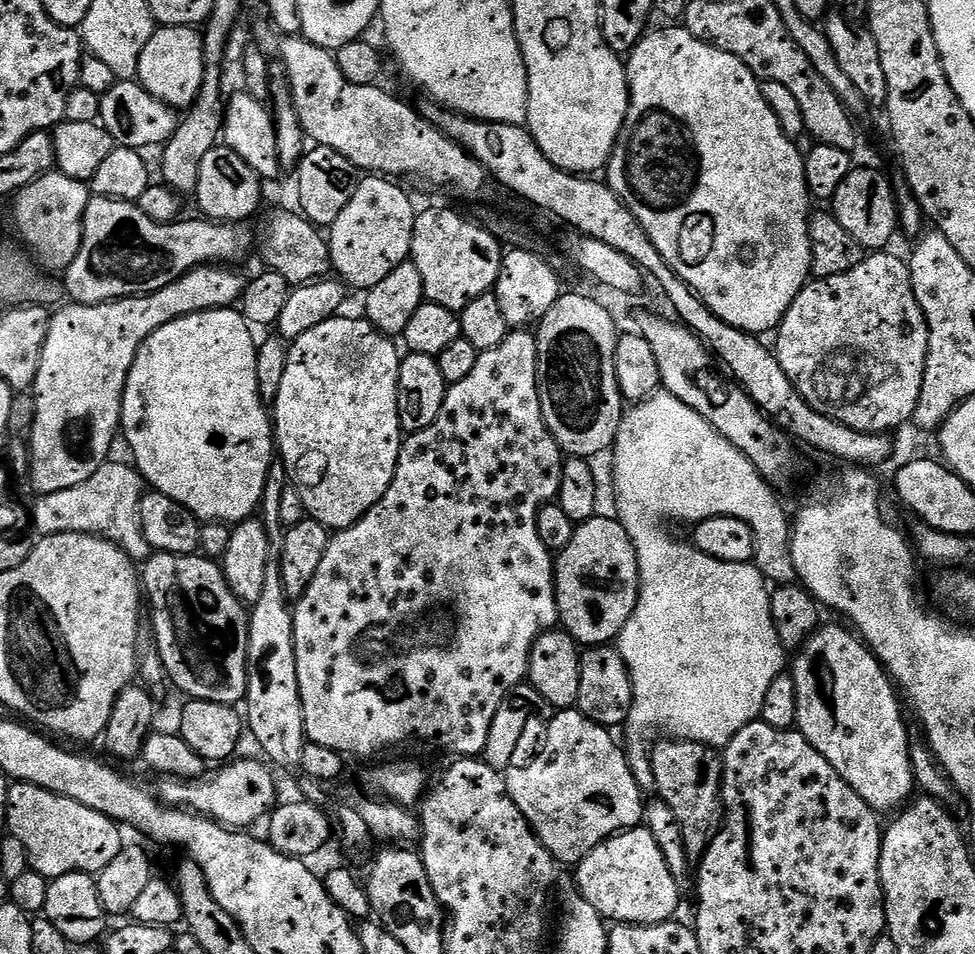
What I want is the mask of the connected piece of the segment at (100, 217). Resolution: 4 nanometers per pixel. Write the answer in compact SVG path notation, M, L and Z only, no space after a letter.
M96 196L95 198L92 198L86 206L84 237L82 238L80 253L77 254L77 258L73 260L73 264L70 265L66 271L66 277L68 277L68 280L66 279L67 295L69 297L72 296L71 299L77 304L105 304L107 300L118 300L125 296L147 296L158 290L162 290L166 286L170 286L175 280L182 278L185 272L191 272L193 268L216 266L221 262L232 262L228 260L234 259L240 252L240 236L236 233L237 229L233 227L233 225L225 224L223 222L213 222L207 218L199 219L200 220L181 219L179 222L160 224L157 221L152 221L135 203L127 200L111 200L105 196Z

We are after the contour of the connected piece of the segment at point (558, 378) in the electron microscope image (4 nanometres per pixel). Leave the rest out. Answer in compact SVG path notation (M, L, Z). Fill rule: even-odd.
M564 294L544 317L535 338L540 359L540 405L556 443L572 458L607 453L615 445L626 411L616 373L615 318L588 296Z

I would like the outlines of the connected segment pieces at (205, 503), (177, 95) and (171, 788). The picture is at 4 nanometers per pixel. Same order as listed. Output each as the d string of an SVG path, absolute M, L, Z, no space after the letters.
M235 307L215 308L209 312L195 312L189 316L178 318L174 322L162 326L153 336L140 347L136 362L128 375L124 391L124 409L120 415L122 440L128 443L132 451L135 469L155 491L174 498L182 506L186 506L197 518L204 522L239 522L257 515L264 502L264 491L268 475L278 452L274 420L270 415L269 405L260 390L260 375L258 374L258 340L252 337L253 329L244 319L243 311Z
M157 27L140 59L139 84L168 108L187 110L198 98L204 81L204 38L195 27Z
M256 760L233 761L211 781L209 778L199 780L179 780L167 777L160 784L159 799L171 807L184 807L197 815L207 816L217 824L230 830L246 830L258 820L264 819L277 805L278 794L273 774Z

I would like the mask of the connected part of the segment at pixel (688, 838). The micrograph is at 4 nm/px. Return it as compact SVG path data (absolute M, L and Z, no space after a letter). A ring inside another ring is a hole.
M664 738L661 741L650 752L652 780L660 791L657 792L659 799L670 806L670 810L674 810L674 818L678 818L685 853L689 857L703 857L722 824L724 766L721 753L707 744L695 744L692 740Z

